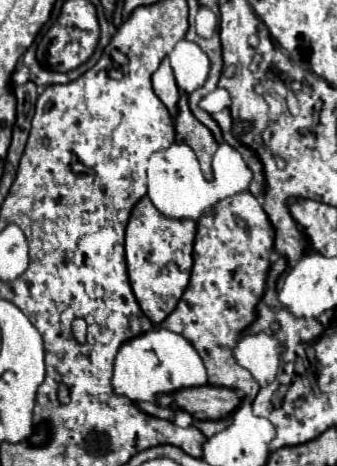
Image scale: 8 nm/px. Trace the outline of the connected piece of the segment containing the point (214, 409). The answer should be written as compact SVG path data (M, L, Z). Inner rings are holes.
M203 385L173 391L173 403L193 415L195 419L221 419L233 413L239 405L239 397L233 389Z

